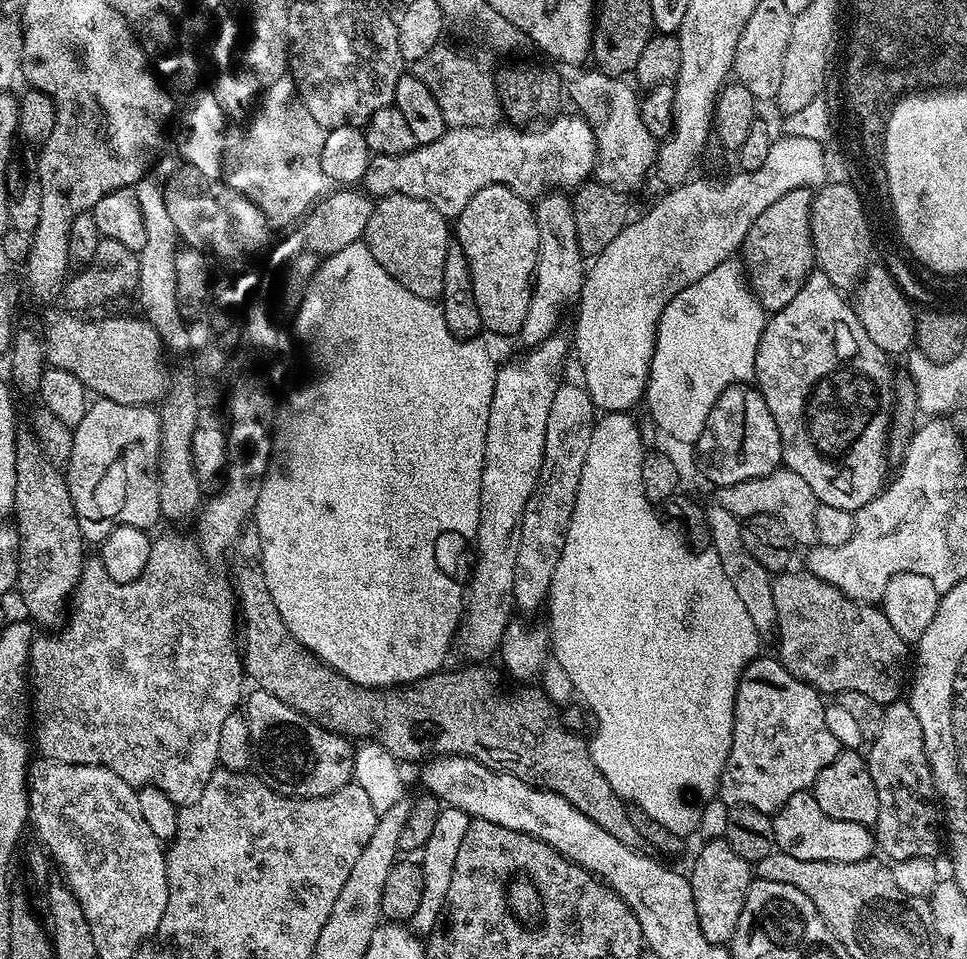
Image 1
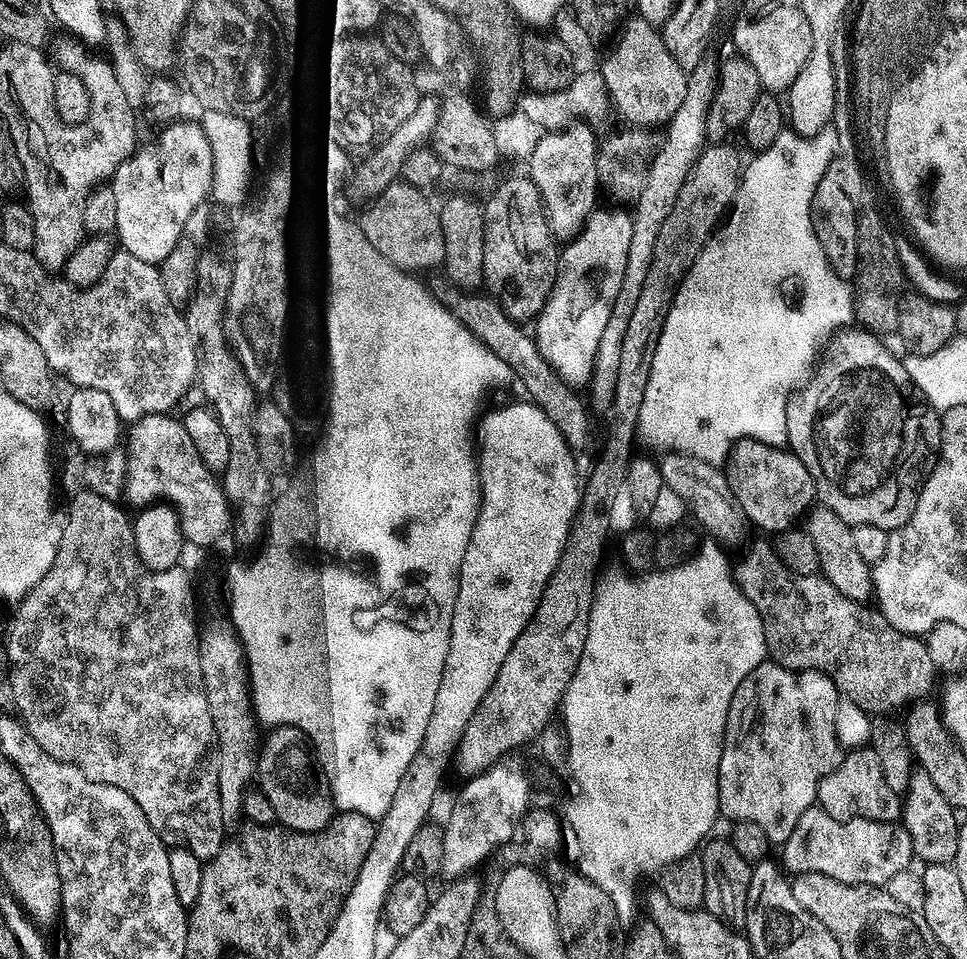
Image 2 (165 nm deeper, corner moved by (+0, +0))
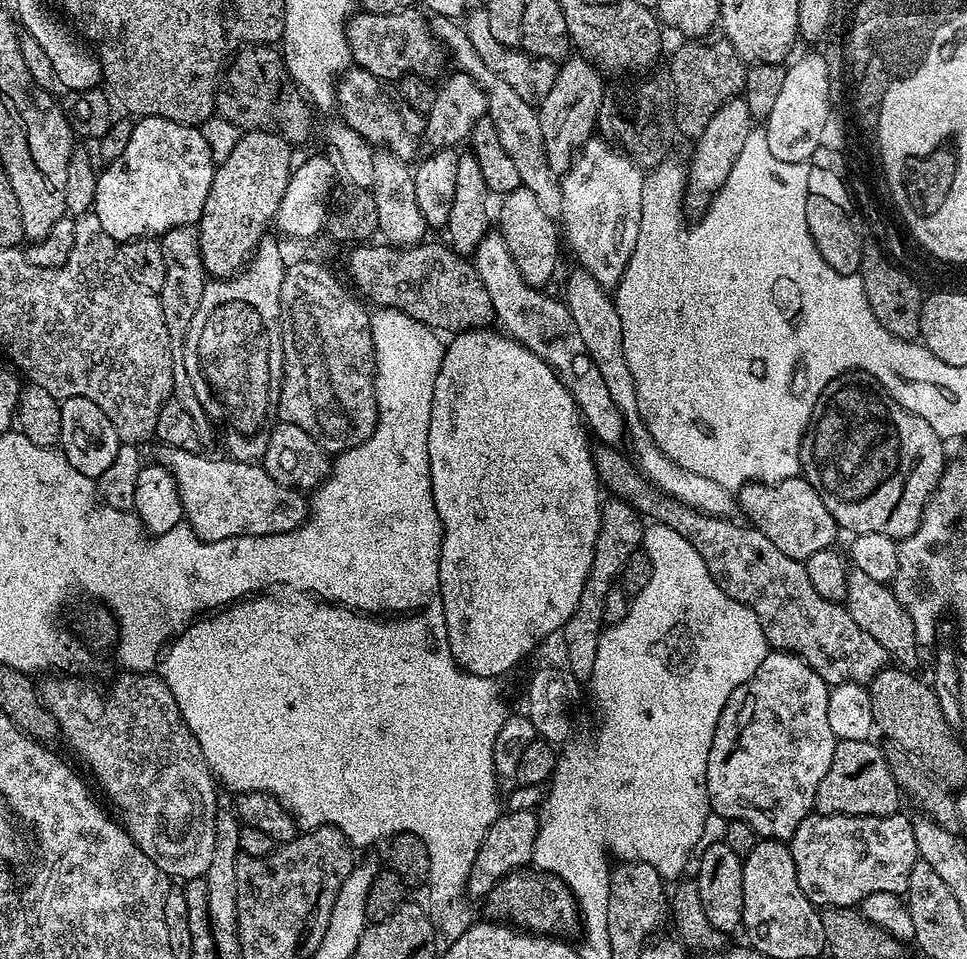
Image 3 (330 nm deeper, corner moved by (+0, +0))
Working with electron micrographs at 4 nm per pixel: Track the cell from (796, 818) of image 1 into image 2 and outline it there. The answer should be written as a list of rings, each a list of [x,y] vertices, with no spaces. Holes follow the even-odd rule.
[[[813,806],[804,811],[798,818],[794,830],[782,846],[784,862],[782,868],[785,873],[818,872],[832,878],[838,878],[840,882],[847,884],[875,884],[887,885],[898,870],[909,867],[913,863],[912,843],[910,834],[904,829],[903,823],[877,822],[876,820],[835,820],[830,818],[819,806]]]

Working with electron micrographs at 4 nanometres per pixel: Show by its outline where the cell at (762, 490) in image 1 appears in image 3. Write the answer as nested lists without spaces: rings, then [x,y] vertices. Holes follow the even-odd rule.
[[[849,567],[846,598],[842,603],[847,608],[850,618],[854,618],[854,622],[858,622],[858,626],[862,626],[862,630],[866,630],[866,634],[870,634],[874,642],[878,642],[878,646],[885,648],[897,665],[908,670],[915,669],[918,645],[914,634],[914,622],[902,606],[902,602],[898,602],[895,591],[889,585],[874,582],[874,578],[862,574],[862,570]]]

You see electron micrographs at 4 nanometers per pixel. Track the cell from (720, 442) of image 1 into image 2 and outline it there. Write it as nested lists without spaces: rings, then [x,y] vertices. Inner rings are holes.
[[[743,438],[733,443],[726,456],[726,465],[728,464],[728,476],[726,475],[726,488],[730,493],[732,500],[739,505],[740,511],[751,523],[756,523],[760,528],[766,528],[775,533],[789,527],[788,519],[792,516],[792,499],[803,490],[809,487],[808,471],[806,466],[784,446],[773,446],[764,444],[761,440]]]

